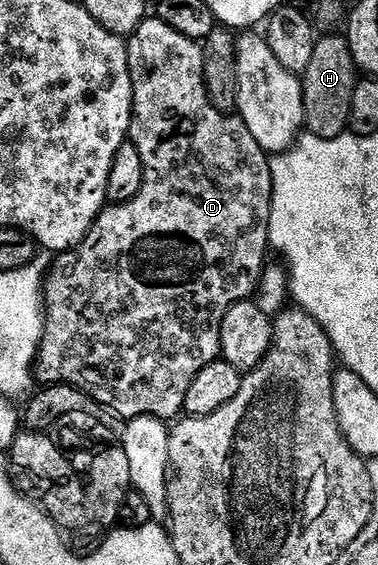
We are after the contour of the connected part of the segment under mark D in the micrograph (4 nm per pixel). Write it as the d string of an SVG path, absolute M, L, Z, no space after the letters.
M146 19L141 22L141 26L136 29L128 38L127 44L129 46L129 70L131 71L131 83L133 84L133 124L131 126L131 143L139 151L139 159L143 159L143 187L139 187L139 195L135 195L135 199L125 201L121 205L112 203L106 204L105 208L98 213L97 218L93 220L93 226L89 229L80 245L72 251L66 251L56 258L57 262L52 262L51 268L48 270L47 276L43 282L43 312L45 314L45 329L59 329L65 323L71 323L71 327L65 327L65 337L99 337L101 349L93 349L85 355L85 359L81 361L81 373L85 373L87 377L79 377L78 389L82 389L84 393L89 394L98 405L104 407L110 414L118 413L121 419L128 419L131 417L157 417L160 421L169 423L174 420L184 410L185 395L189 390L190 383L197 372L205 365L211 364L213 361L221 357L221 320L223 315L235 304L236 301L248 301L258 292L262 276L267 268L265 262L265 249L270 248L269 243L269 204L273 201L273 180L269 171L269 160L264 149L259 147L259 143L255 143L255 139L251 136L251 131L247 131L247 127L243 123L243 119L239 115L232 115L228 117L225 113L220 113L216 109L214 102L211 100L209 90L205 88L205 50L200 44L191 39L187 39L187 35L179 35L179 31L175 31L171 27L167 27L167 23L158 21L156 19Z

